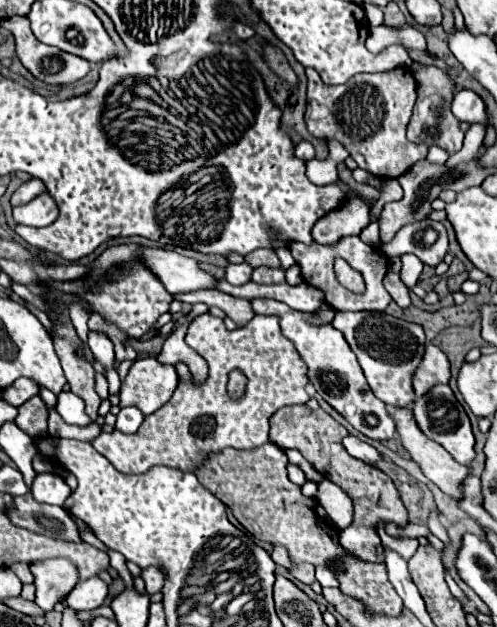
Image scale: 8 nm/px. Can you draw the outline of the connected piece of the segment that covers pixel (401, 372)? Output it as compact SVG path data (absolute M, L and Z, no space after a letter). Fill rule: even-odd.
M336 311L334 327L344 333L348 345L356 353L372 393L386 405L408 407L414 401L414 371L424 357L424 329L406 319L372 311Z

